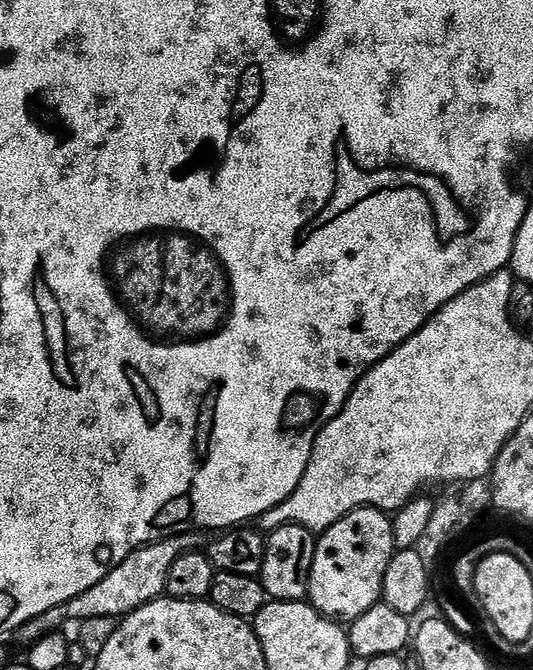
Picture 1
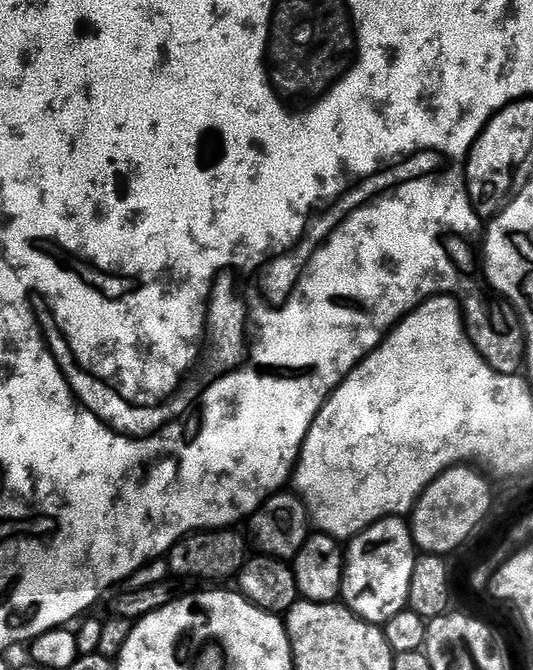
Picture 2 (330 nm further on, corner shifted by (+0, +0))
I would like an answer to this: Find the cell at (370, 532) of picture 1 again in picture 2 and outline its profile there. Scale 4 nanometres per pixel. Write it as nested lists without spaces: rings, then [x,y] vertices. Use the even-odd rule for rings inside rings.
[[[388,516],[384,520],[374,522],[366,530],[362,530],[354,539],[347,541],[344,557],[344,581],[340,587],[343,603],[360,619],[382,626],[394,614],[408,608],[410,594],[410,578],[414,578],[414,566],[418,559],[418,549],[412,540],[412,530],[407,519],[399,516]]]

